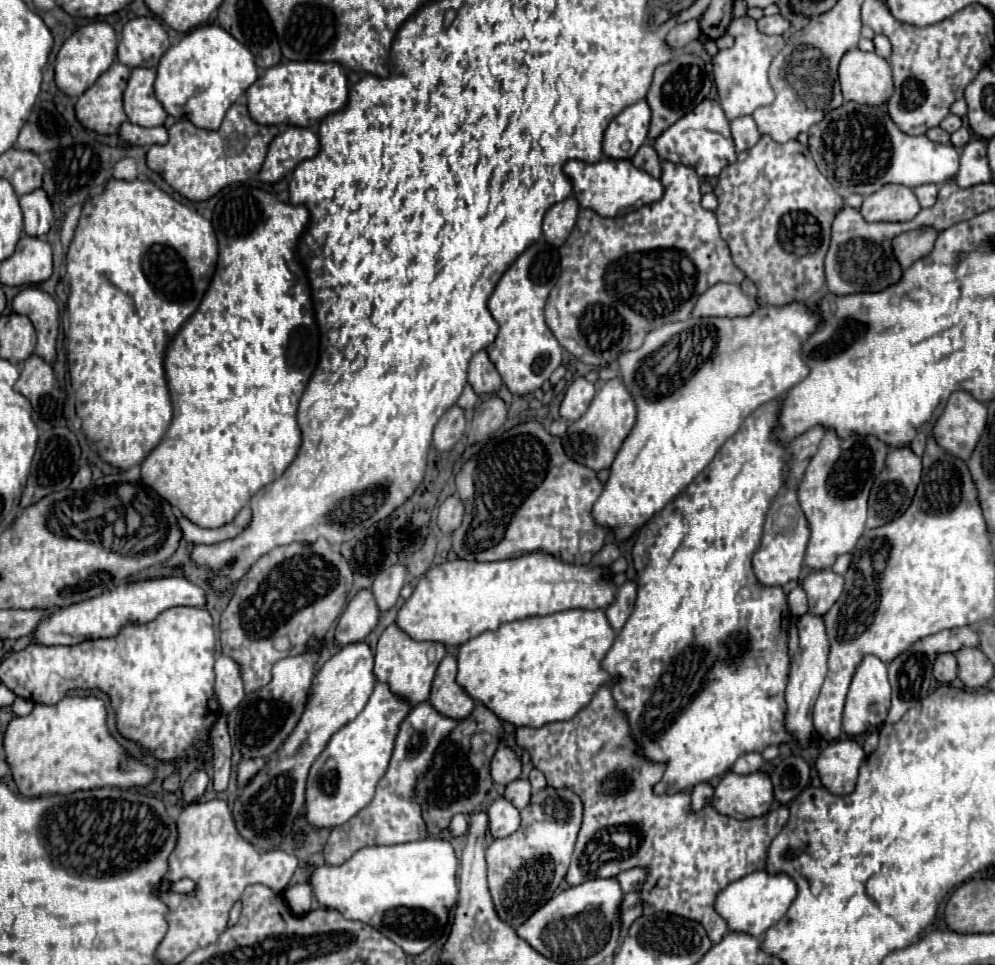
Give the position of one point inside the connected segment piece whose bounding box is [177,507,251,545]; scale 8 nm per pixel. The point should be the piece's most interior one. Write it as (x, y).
(191, 532)

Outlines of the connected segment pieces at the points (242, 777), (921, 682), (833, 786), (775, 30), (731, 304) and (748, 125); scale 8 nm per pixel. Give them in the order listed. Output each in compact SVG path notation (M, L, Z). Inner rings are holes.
M249 759L249 761L243 761L239 763L239 771L237 771L237 781L239 781L239 787L245 785L245 781L249 781L249 777L253 777L257 773L257 769L261 769L265 765L265 759Z
M955 627L955 629L941 631L937 635L929 635L929 637L921 639L921 641L913 643L899 657L895 657L889 663L889 683L893 687L893 697L891 697L891 709L889 709L887 723L899 721L907 709L917 705L923 697L927 697L929 673L933 669L933 663L935 663L937 655L941 655L941 653L957 653L963 647L979 647L979 633L973 627Z
M839 739L825 747L815 763L823 787L833 795L845 795L855 789L857 769L865 753L853 739Z
M773 15L773 17L761 17L757 21L757 27L761 33L765 35L781 35L789 29L789 21L785 21L781 15Z
M717 283L699 297L693 317L749 317L757 307L759 303L745 295L741 285Z
M737 117L731 121L731 133L735 141L735 149L741 153L745 149L751 149L759 139L761 133L757 131L757 125L753 117Z

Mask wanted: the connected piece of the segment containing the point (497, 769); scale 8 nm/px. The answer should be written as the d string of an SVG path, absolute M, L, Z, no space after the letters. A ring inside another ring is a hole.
M499 747L491 759L491 779L499 785L509 785L511 781L519 779L521 775L521 761L511 749Z

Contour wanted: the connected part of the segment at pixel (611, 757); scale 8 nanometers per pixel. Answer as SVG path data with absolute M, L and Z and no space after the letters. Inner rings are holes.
M607 685L599 687L587 707L583 707L573 719L549 723L539 729L517 727L515 741L519 747L529 751L533 765L547 777L547 785L553 789L571 789L583 801L583 825L575 843L575 851L571 857L571 865L567 871L567 885L575 887L587 881L589 877L613 877L625 869L645 865L651 875L651 895L641 895L645 915L651 913L673 913L697 923L703 923L709 939L719 943L727 931L727 923L715 913L713 901L715 895L727 887L729 883L765 867L765 851L771 839L781 831L789 817L789 809L785 805L769 811L763 817L753 819L733 819L717 813L711 805L705 805L699 813L689 813L689 793L675 795L653 795L651 787L661 779L663 765L649 763L639 757L637 745L629 737L629 725L625 715L615 707L611 691Z

